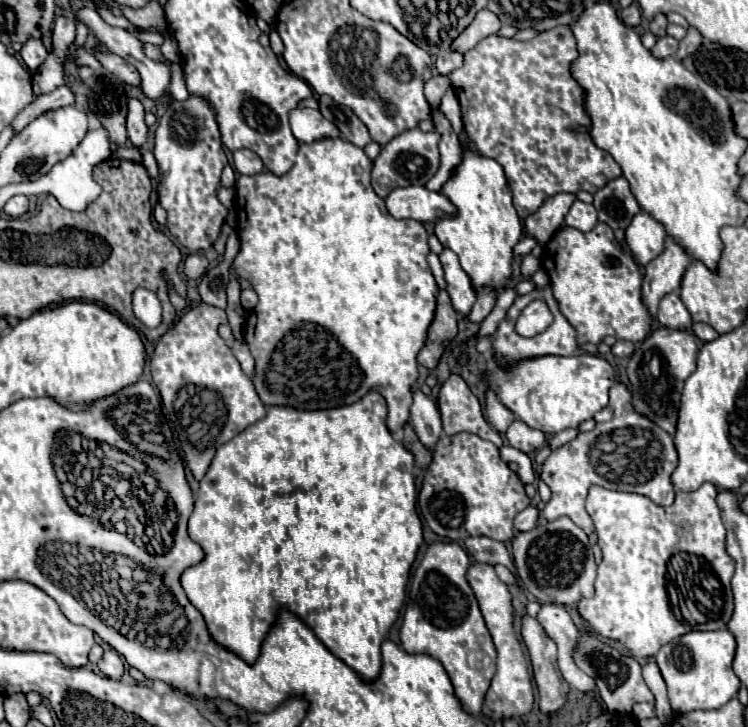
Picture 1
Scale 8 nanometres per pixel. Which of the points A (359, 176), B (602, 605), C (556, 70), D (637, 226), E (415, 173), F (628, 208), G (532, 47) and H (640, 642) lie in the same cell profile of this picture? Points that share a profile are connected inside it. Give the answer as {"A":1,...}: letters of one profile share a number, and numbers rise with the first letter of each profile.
{"A":1,"B":2,"C":3,"D":4,"E":5,"F":6,"G":3,"H":2}

